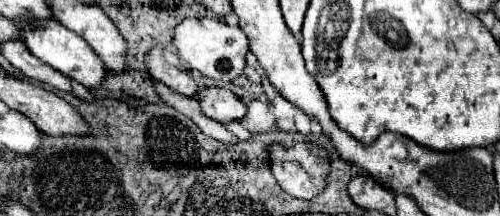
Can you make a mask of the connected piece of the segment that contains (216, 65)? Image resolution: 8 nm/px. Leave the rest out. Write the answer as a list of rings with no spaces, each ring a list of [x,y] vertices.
[[[187,17],[173,31],[173,51],[189,69],[195,69],[209,79],[229,83],[243,73],[245,55],[249,53],[249,41],[239,27],[229,27],[219,19]]]

